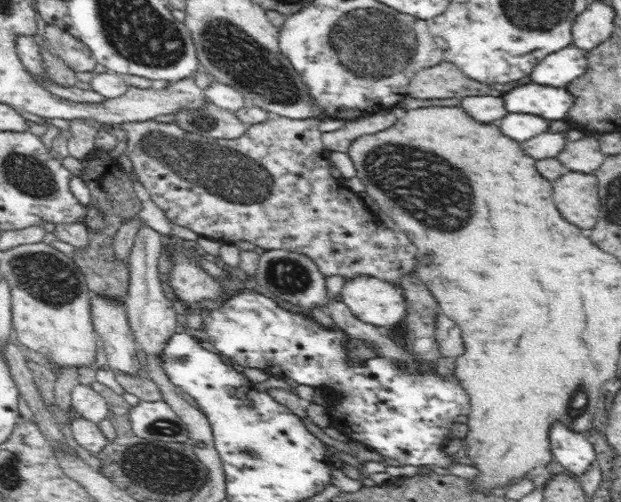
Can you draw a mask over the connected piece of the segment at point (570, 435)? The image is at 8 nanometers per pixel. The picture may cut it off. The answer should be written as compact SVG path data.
M561 420L549 430L550 452L574 475L587 471L595 463L595 447L587 433L571 430Z

